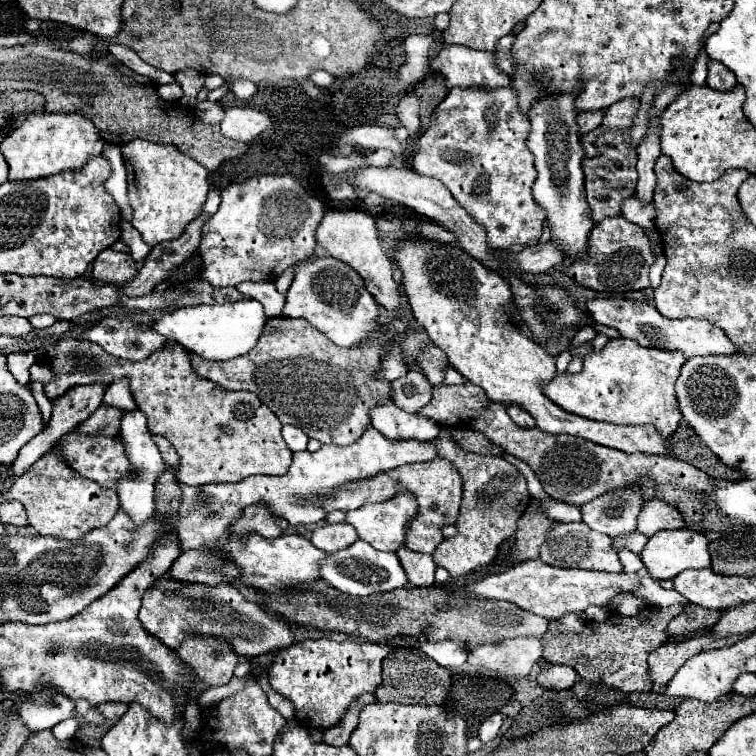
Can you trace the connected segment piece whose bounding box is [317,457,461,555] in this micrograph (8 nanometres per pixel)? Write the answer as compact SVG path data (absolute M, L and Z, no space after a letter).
M435 457L427 463L411 463L403 465L399 471L385 471L371 479L359 479L343 483L335 489L335 493L329 493L317 499L317 505L325 509L325 513L331 511L351 511L359 509L363 503L379 503L395 497L399 491L411 491L419 501L419 517L415 519L413 527L407 531L407 547L419 553L433 553L435 547L443 541L441 527L451 525L457 521L459 503L461 503L461 477L453 469L453 465L447 459Z

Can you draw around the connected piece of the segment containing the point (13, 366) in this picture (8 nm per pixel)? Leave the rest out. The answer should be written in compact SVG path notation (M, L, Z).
M33 349L27 353L11 353L11 355L7 355L7 369L19 385L27 385L29 383L29 365L39 359L41 359L41 349Z

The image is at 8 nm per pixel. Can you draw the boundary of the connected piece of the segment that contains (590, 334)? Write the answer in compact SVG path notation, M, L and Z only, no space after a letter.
M586 325L582 327L572 339L572 345L578 346L584 343L591 342L596 335L597 333L595 332L594 328L590 325Z

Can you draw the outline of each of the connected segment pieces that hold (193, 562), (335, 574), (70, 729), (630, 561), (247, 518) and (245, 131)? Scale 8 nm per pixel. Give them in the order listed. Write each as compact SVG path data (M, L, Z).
M207 549L203 551L183 551L179 559L169 569L169 575L179 581L193 581L205 585L231 583L239 575L239 567Z
M361 539L341 551L327 555L319 563L319 575L331 587L335 587L343 593L349 593L349 595L359 595L359 597L371 595L371 593L385 593L385 591L393 591L397 587L407 585L407 577L405 577L405 571L401 567L397 555L377 551L375 547L371 547L369 543L365 543Z
M67 719L67 721L61 721L61 723L57 723L55 727L53 727L53 733L61 739L61 741L65 741L65 739L71 739L71 737L75 737L75 731L77 731L77 727L79 727L79 723L75 721L75 719Z
M621 549L619 559L621 559L621 565L623 565L623 571L625 571L625 573L635 573L635 571L639 571L639 569L643 567L641 559L639 559L635 553L631 553L631 551Z
M249 505L245 507L241 519L233 525L235 535L247 535L247 533L259 533L263 537L279 537L281 527L277 525L277 515L273 513L271 507L265 505Z
M231 107L231 109L227 109L227 115L221 123L221 133L227 139L247 143L253 137L257 137L261 131L265 131L267 127L271 127L271 119L265 113L261 113L257 109Z

